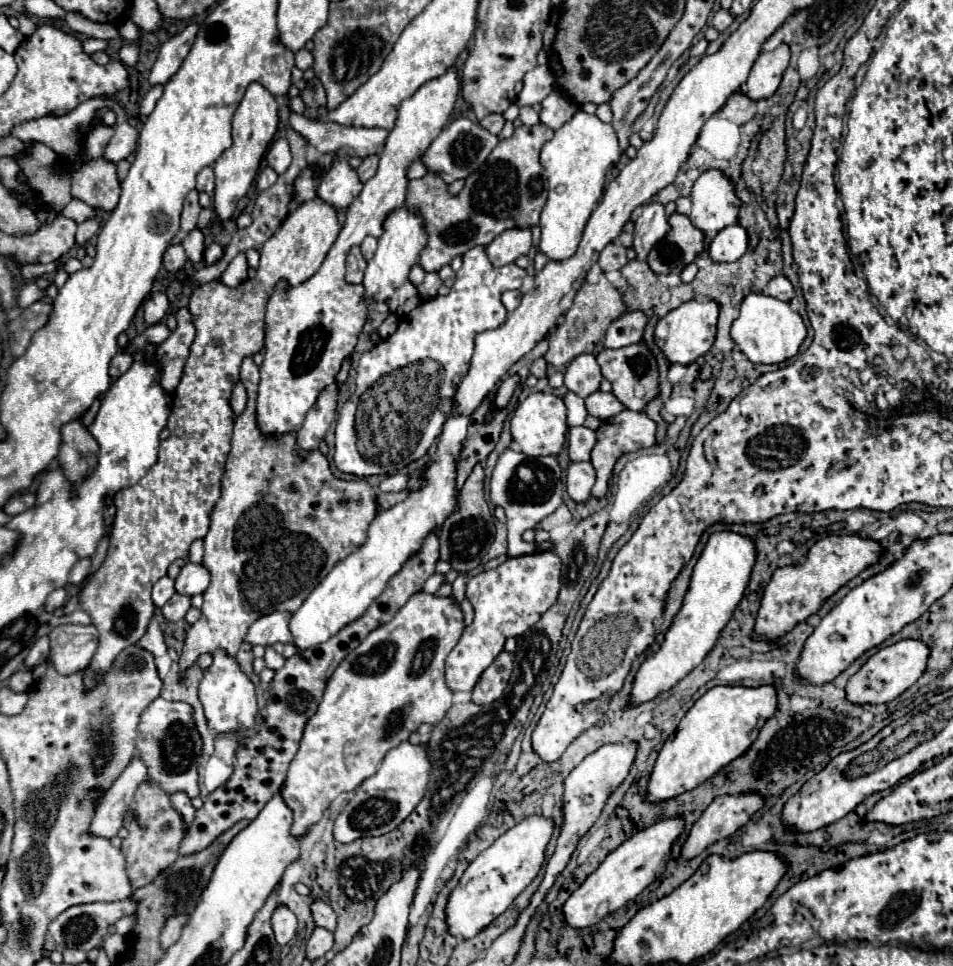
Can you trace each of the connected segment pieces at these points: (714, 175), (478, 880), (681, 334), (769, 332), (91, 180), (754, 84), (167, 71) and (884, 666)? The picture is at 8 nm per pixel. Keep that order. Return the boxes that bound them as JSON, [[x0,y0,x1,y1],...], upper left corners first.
[[690,168,742,232],[446,814,554,938],[656,298,720,364],[732,292,808,364],[72,158,120,212],[748,44,790,100],[150,24,200,84],[846,640,930,704]]

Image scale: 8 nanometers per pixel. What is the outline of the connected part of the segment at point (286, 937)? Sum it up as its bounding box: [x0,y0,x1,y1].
[272,906,298,946]

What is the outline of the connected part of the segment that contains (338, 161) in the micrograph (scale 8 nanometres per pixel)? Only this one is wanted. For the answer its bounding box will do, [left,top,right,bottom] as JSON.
[318,154,364,210]

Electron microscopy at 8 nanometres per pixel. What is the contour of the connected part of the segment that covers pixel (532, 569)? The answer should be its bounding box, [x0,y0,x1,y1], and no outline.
[446,550,560,692]

